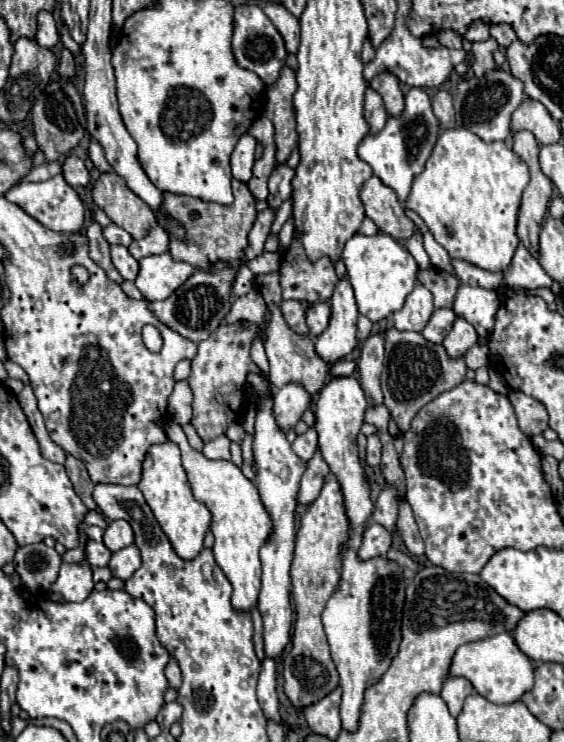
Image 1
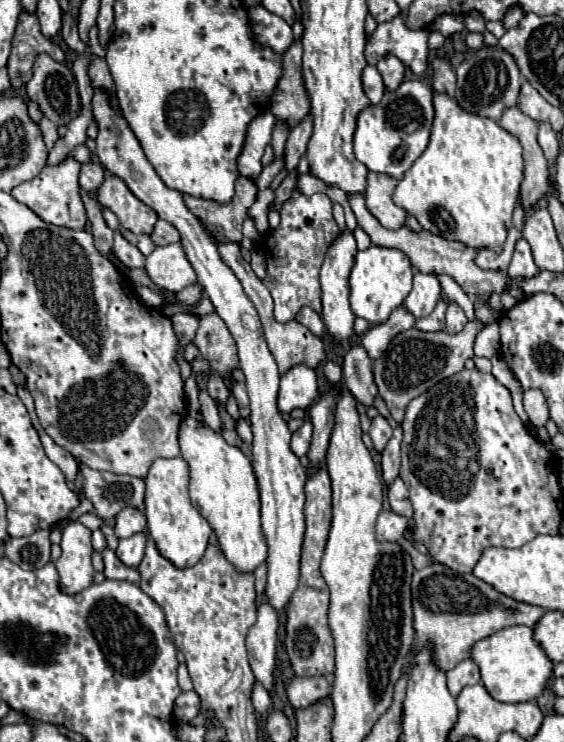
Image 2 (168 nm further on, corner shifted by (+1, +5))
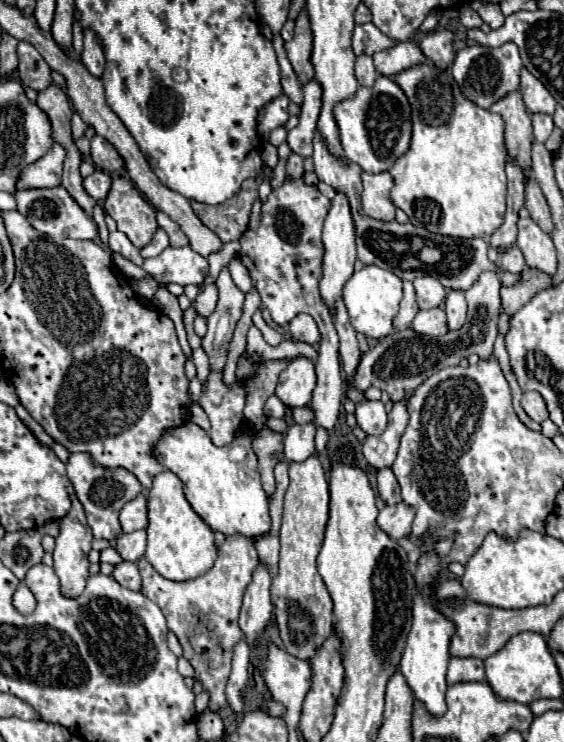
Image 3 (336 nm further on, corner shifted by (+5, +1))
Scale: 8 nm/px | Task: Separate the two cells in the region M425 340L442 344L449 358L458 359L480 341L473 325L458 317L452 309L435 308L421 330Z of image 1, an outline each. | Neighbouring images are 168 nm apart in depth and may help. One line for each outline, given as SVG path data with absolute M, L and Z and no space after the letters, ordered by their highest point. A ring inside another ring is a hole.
M435 308L427 325L420 333L425 340L431 343L443 344L446 334L453 328L453 322L457 317L452 309Z
M457 317L442 345L449 358L458 359L464 357L465 353L479 341L478 333L473 325L465 321L463 317Z

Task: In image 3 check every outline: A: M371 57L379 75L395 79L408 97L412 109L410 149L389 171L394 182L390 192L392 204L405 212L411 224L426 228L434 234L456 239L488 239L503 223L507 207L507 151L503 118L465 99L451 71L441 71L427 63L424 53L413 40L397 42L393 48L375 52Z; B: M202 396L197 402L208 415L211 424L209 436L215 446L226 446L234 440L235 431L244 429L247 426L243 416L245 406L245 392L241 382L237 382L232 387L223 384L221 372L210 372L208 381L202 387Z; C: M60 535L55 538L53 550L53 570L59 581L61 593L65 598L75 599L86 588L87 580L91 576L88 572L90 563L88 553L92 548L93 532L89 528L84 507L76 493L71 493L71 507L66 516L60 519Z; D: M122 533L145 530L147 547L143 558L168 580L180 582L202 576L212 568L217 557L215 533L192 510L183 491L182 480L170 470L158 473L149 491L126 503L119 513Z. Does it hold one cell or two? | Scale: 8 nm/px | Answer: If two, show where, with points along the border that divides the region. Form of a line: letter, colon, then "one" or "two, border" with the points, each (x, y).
A: two, border (425, 62), (419, 62), (400, 71), (394, 78)
B: one
C: one
D: two, border (146, 492), (146, 517), (148, 522), (145, 529)

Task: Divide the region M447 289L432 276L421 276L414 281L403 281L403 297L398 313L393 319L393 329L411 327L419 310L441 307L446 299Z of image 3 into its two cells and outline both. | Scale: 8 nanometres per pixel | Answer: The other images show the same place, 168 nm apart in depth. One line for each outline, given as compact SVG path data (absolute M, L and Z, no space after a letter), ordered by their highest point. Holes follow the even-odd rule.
M421 276L413 281L415 300L418 308L428 310L429 308L441 307L446 299L447 289L432 276Z
M403 281L403 297L399 304L398 313L393 319L393 329L397 331L411 327L419 310L415 300L413 281Z

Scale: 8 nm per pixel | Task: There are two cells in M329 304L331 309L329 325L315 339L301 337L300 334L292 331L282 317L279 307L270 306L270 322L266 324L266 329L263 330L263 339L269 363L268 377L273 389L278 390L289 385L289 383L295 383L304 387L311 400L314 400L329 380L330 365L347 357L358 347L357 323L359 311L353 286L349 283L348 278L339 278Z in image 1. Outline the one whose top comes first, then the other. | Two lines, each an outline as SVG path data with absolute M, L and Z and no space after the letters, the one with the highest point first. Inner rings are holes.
M339 278L329 304L331 309L329 325L314 339L314 344L317 356L327 365L333 365L350 355L359 345L357 340L359 311L353 286L348 278Z
M270 306L270 322L264 332L264 349L268 358L268 377L273 389L281 389L289 383L304 387L311 400L314 400L321 388L328 382L330 365L324 363L315 351L314 339L301 337L288 327L279 307Z

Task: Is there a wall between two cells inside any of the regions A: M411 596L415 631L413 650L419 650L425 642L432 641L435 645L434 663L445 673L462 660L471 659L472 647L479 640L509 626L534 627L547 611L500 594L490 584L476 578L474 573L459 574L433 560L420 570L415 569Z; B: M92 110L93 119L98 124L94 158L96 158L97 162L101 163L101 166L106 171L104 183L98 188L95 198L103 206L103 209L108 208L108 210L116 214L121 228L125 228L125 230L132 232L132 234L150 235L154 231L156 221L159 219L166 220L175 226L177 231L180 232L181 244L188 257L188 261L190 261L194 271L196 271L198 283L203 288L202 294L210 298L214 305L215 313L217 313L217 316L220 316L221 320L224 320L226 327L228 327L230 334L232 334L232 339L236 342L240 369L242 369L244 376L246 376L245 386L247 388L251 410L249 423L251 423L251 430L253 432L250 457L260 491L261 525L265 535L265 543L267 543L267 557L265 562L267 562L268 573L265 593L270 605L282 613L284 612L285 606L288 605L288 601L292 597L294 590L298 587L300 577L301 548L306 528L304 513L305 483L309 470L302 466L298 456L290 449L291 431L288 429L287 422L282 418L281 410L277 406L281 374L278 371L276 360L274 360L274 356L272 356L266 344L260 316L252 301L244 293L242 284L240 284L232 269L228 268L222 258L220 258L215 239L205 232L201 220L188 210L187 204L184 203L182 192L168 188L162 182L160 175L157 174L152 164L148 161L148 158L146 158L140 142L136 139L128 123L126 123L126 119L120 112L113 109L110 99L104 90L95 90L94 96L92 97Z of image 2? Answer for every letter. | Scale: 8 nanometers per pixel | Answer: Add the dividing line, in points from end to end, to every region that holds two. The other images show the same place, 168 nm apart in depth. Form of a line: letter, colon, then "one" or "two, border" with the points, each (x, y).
A: one
B: two, border (106, 172), (112, 172), (117, 175), (159, 218)

